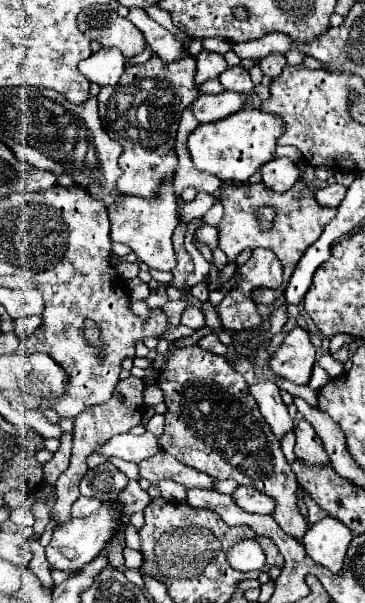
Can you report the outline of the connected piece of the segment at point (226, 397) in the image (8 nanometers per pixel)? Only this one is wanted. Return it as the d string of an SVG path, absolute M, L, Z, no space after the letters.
M171 344L165 366L157 374L155 384L163 390L167 406L165 432L159 438L159 446L181 460L181 464L197 468L215 480L233 478L239 484L253 486L259 492L269 492L269 496L275 496L275 522L285 534L301 542L307 524L297 508L297 478L285 462L281 446L269 424L265 424L247 382L227 364L225 356L201 350L197 344Z

